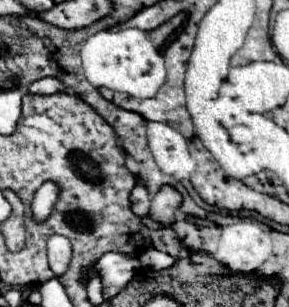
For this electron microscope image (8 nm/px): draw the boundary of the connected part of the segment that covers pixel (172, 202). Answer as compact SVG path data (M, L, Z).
M164 186L154 198L152 198L152 206L150 206L150 218L164 224L164 226L172 226L176 222L176 210L182 202L182 196L172 188L172 186Z

